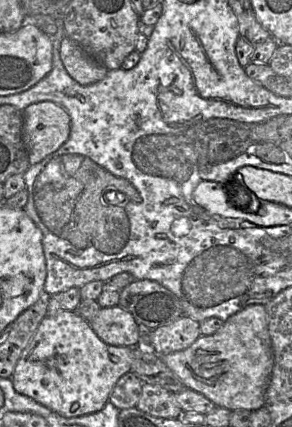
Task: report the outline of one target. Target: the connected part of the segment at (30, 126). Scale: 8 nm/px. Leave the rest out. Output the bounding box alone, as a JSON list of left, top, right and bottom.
[22,101,71,165]

